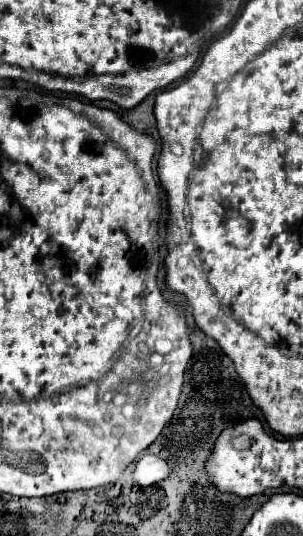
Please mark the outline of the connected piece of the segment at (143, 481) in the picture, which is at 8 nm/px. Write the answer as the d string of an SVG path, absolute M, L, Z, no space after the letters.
M145 454L139 458L137 468L135 468L135 482L141 486L153 486L159 484L167 478L173 476L173 468L167 460L163 460L161 456L153 456L153 454Z

